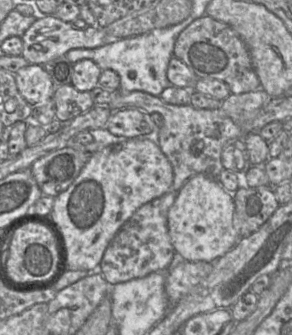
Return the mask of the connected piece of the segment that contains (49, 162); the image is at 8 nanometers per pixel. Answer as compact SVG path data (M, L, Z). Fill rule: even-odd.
M71 147L56 149L30 167L43 195L56 197L77 178L88 159Z

